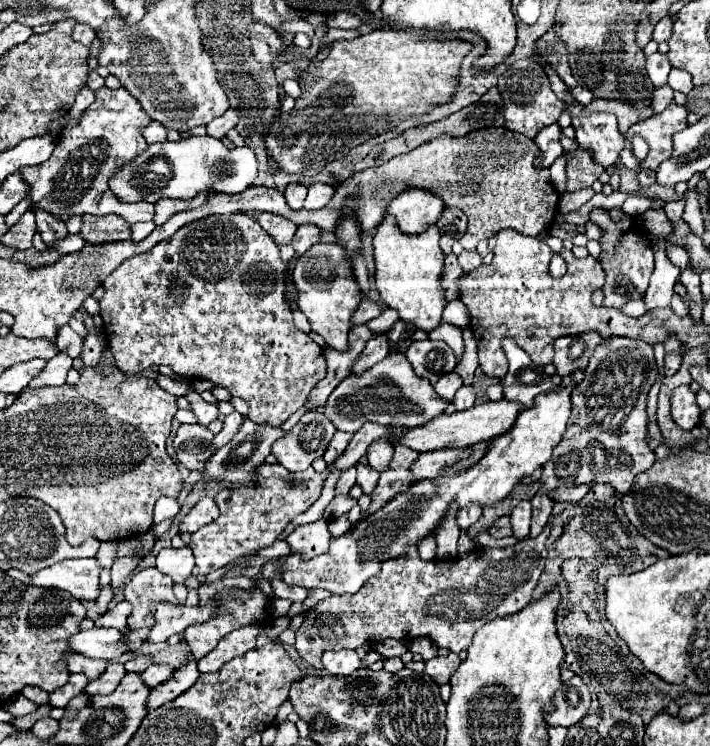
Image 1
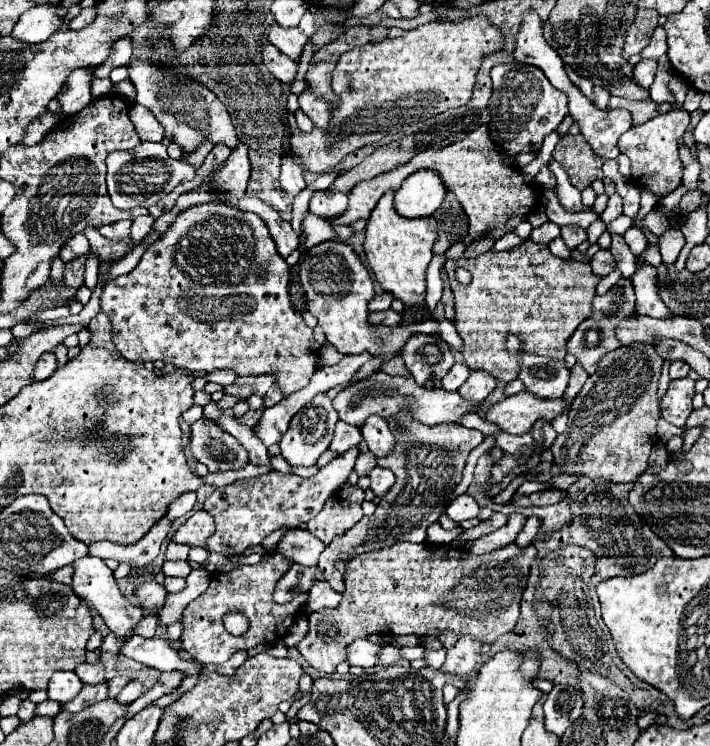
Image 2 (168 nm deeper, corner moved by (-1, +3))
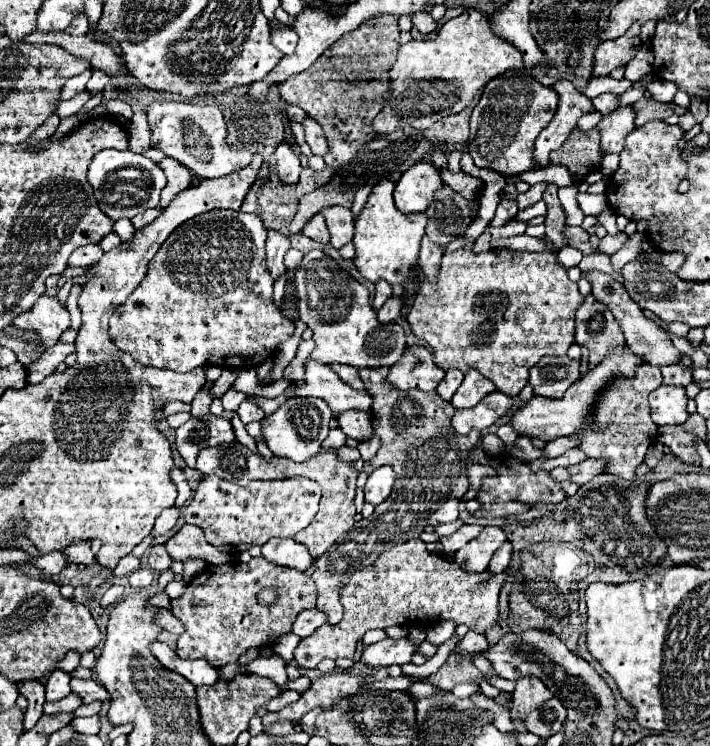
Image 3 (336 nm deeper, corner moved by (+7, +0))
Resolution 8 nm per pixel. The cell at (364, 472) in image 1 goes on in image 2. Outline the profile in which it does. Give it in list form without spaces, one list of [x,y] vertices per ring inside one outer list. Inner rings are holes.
[[[376,466],[376,468],[370,472],[370,478],[372,478],[370,490],[372,490],[378,498],[382,498],[382,496],[390,490],[390,486],[394,484],[394,472],[390,472],[388,468]]]

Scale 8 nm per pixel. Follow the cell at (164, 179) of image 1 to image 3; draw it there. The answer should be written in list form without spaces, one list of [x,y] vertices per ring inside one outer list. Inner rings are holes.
[[[104,149],[98,155],[94,155],[88,169],[88,181],[94,187],[94,197],[98,201],[98,207],[110,219],[120,219],[120,217],[132,219],[144,209],[158,205],[160,191],[164,189],[166,179],[164,179],[164,171],[144,155],[132,151]]]

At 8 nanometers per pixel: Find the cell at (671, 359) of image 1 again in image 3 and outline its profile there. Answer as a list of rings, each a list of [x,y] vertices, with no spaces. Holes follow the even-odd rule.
[[[668,365],[668,367],[662,367],[662,377],[664,377],[664,383],[668,385],[686,387],[692,383],[692,369],[682,365]]]

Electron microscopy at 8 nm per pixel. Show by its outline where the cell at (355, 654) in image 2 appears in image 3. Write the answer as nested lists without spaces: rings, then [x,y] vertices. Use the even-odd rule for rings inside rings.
[[[386,637],[380,643],[372,643],[366,645],[362,655],[360,655],[360,663],[364,663],[370,669],[376,667],[388,667],[388,665],[404,665],[410,663],[412,655],[416,653],[416,645],[406,637],[406,639],[390,639]]]

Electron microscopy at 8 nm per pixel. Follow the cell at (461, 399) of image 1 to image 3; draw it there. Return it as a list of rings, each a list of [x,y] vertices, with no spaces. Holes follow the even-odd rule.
[[[470,369],[464,375],[462,385],[458,387],[458,391],[454,393],[452,401],[454,407],[474,407],[478,405],[478,401],[482,401],[484,395],[496,391],[494,383],[490,379],[486,379],[478,369]]]

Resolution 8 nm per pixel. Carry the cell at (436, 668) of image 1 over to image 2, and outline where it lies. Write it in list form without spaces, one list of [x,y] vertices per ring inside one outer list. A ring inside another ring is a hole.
[[[462,636],[462,640],[458,640],[448,650],[442,670],[450,672],[450,674],[458,674],[458,676],[470,674],[478,664],[480,646],[482,646],[482,640],[472,638],[472,636]]]

